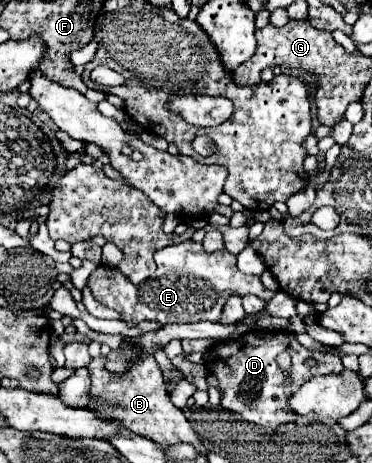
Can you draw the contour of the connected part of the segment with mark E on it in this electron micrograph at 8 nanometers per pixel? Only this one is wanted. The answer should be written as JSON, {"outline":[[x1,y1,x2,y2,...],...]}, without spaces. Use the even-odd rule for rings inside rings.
{"outline":[[181,242,157,250,157,272,143,284,131,284,117,268,99,266,89,276,89,286,101,304,117,310,121,320,129,326,151,320,159,324,187,324,187,322,217,322,229,296,255,294,271,300,273,294,261,284,259,276,249,276,237,270,235,256,227,250,205,252,199,242]]}

